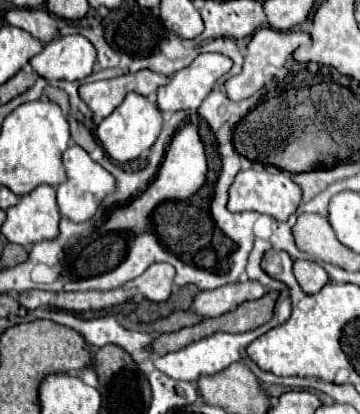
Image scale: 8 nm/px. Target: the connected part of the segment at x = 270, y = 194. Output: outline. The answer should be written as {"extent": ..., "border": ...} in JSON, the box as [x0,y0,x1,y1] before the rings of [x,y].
{"extent":[228,166,302,222],"border":[[[252,166],[250,170],[238,172],[230,190],[228,190],[228,210],[230,212],[258,212],[268,214],[278,222],[286,222],[298,208],[302,200],[300,186],[290,178],[288,172],[278,170],[274,166]]]}

